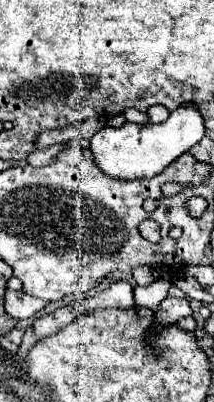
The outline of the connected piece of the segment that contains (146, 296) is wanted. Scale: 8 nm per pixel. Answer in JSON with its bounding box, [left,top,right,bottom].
[133,279,171,311]

